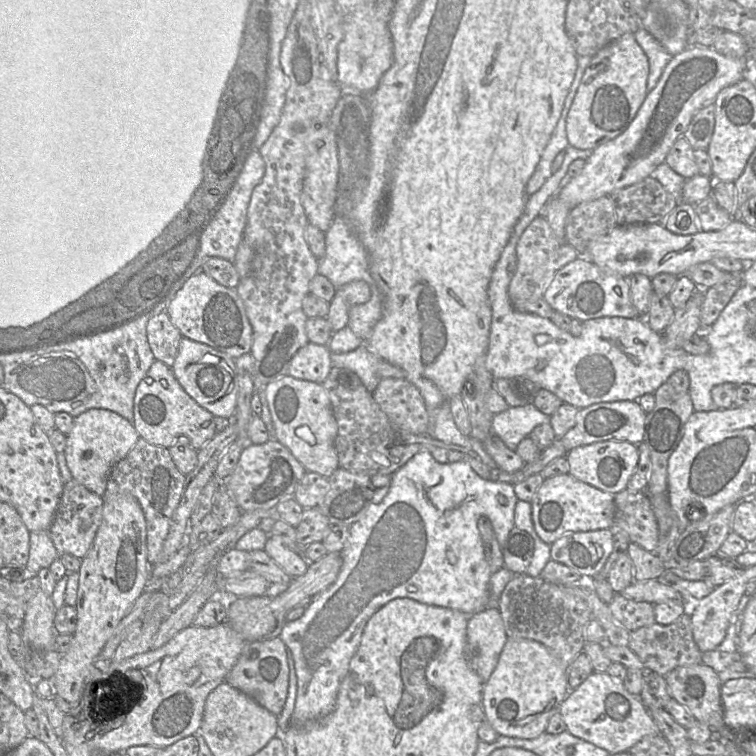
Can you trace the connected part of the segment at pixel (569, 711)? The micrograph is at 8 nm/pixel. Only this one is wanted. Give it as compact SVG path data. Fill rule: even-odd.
M594 671L576 689L570 689L559 711L572 735L605 749L611 755L628 752L645 736L660 734L639 696L629 693L623 680L612 678L607 672Z

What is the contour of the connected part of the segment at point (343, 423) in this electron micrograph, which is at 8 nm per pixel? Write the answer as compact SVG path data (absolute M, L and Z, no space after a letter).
M332 366L322 386L330 398L338 425L335 449L339 467L343 469L367 475L392 475L419 451L428 450L436 461L451 463L463 460L471 450L447 444L427 434L413 434L400 429L380 409L359 376L349 369Z

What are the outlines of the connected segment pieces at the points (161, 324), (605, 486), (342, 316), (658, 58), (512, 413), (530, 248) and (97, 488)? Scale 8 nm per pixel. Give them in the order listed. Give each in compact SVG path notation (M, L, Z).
M166 312L157 314L148 321L146 335L155 360L171 368L178 353L182 335L171 323Z
M606 440L573 448L565 457L568 460L569 474L574 478L616 495L627 488L638 465L639 452L637 445L628 441Z
M363 280L352 281L337 288L334 297L329 302L326 317L332 331L336 332L346 327L351 307L368 302L370 297L370 286Z
M642 26L634 33L634 38L648 58L648 93L657 85L672 55Z
M532 402L522 406L509 406L494 414L491 431L504 444L515 451L519 442L542 423L549 423L550 416L538 410Z
M543 215L535 218L522 233L517 246L516 272L508 287L512 303L517 301L536 301L544 292L555 274L566 264L577 259L578 252L565 239L559 239Z
M94 408L81 413L73 420L64 449L72 478L91 492L102 496L113 467L128 454L138 438L133 424L115 412Z

